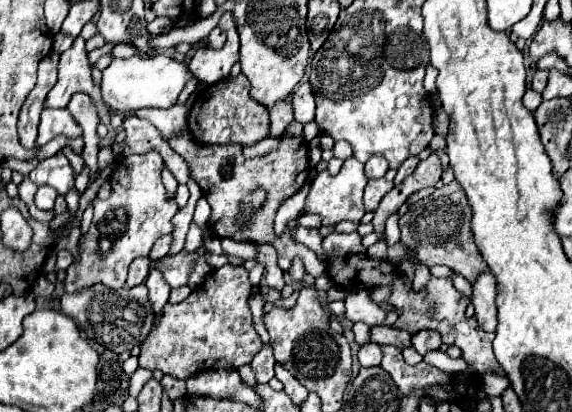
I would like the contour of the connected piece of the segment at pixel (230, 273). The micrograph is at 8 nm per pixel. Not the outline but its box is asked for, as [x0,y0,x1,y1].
[139,263,263,379]

